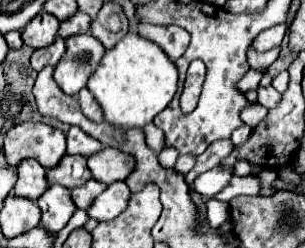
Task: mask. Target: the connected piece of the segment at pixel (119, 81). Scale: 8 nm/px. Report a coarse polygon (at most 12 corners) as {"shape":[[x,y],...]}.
{"shape":[[127,33],[87,89],[113,127],[145,127],[177,91],[177,67]]}

